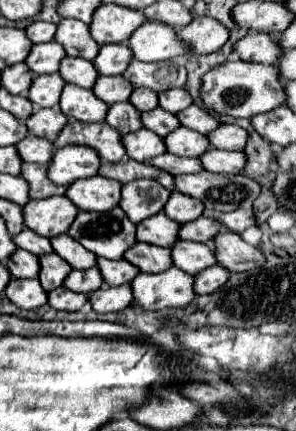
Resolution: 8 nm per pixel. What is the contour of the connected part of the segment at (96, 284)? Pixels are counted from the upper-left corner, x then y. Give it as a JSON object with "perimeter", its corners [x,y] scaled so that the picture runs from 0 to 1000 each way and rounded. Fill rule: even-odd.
{"perimeter":[[[324,617],[297,626],[243,626],[216,650],[216,664],[230,673],[287,682],[331,673],[345,659],[351,659],[351,645]]]}

